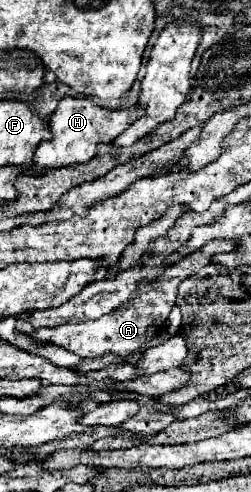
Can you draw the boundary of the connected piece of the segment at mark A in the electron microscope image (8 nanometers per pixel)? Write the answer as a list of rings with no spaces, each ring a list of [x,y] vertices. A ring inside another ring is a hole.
[[[213,240],[206,243],[202,249],[194,251],[192,255],[186,255],[176,265],[166,267],[164,274],[158,277],[154,283],[140,287],[132,295],[132,299],[128,299],[128,303],[122,303],[118,309],[114,309],[112,313],[108,313],[100,319],[66,323],[66,325],[60,325],[60,327],[54,327],[54,329],[34,329],[30,323],[18,323],[16,333],[32,337],[36,345],[54,343],[58,347],[64,347],[66,351],[78,355],[80,359],[98,359],[98,357],[104,357],[108,353],[114,353],[114,355],[118,355],[126,361],[134,353],[140,353],[142,347],[164,327],[168,313],[174,307],[174,299],[176,299],[178,285],[180,285],[182,277],[186,279],[186,277],[194,275],[196,271],[200,271],[200,267],[210,263],[212,255],[230,252],[234,248],[234,241]]]

